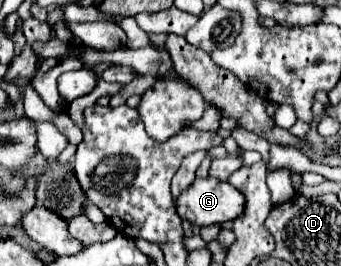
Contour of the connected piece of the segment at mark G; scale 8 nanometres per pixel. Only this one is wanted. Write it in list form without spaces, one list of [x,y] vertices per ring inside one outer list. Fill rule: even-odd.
[[[213,177],[195,179],[195,183],[179,195],[177,213],[181,219],[199,227],[221,225],[245,213],[245,197],[227,181]]]

